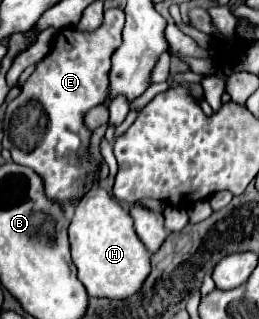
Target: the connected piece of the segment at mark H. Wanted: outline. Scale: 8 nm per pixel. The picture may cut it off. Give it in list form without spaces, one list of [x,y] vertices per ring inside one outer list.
[[[90,189],[74,209],[70,223],[72,259],[78,267],[78,279],[84,283],[90,297],[128,299],[150,275],[150,253],[134,231],[130,213],[104,189]]]

